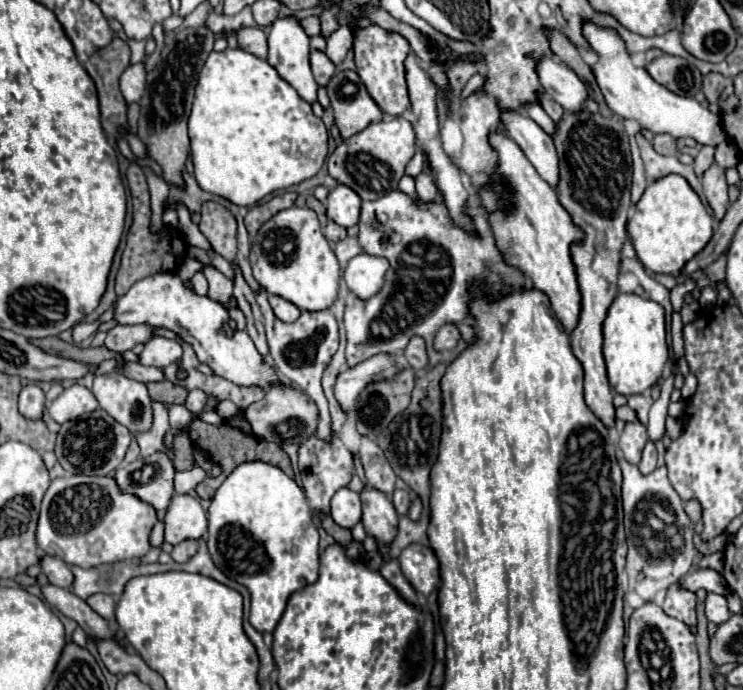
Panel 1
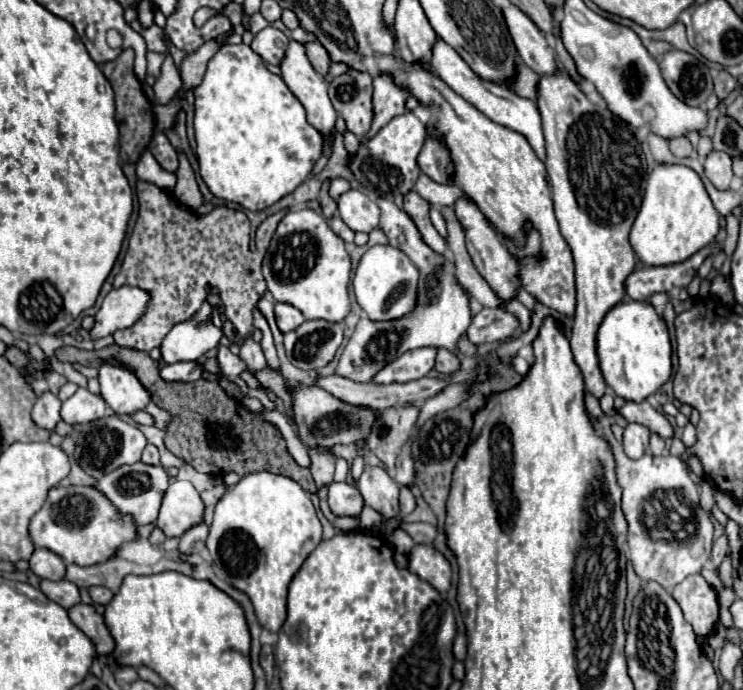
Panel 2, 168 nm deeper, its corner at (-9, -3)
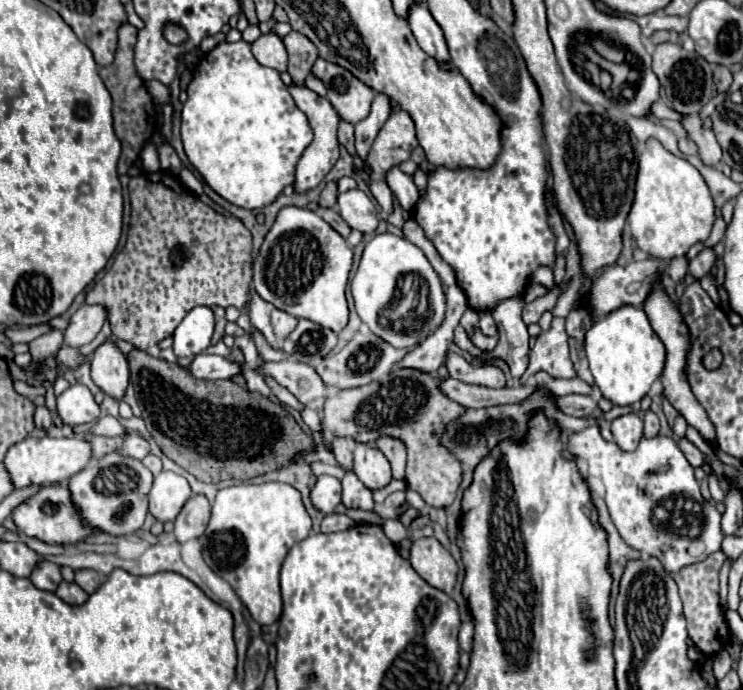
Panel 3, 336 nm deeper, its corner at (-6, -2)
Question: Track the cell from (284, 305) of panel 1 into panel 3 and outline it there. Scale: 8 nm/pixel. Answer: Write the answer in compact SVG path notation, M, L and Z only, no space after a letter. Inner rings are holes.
M284 310L272 312L272 328L274 328L276 338L284 340L296 328L296 324L298 324L298 320L294 316L290 316L288 312L284 312Z

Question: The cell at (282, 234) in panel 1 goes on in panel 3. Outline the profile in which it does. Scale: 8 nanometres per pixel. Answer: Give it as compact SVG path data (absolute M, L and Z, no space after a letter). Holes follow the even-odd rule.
M286 206L278 212L254 260L254 290L278 310L340 332L348 322L346 284L350 268L352 250L328 222L308 208Z

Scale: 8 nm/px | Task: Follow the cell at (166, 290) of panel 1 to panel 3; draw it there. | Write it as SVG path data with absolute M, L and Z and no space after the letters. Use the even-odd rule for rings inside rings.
M84 304L70 318L70 326L64 330L64 344L80 348L96 338L102 324L108 320L108 310L102 304Z

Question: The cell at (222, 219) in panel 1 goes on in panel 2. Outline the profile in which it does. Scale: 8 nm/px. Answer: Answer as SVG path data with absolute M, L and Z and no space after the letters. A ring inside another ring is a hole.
M137 181L135 191L139 199L139 217L131 233L129 249L125 253L121 271L113 279L113 287L123 287L123 285L139 287L149 293L149 303L145 313L129 329L119 329L113 333L115 343L137 351L151 351L153 347L159 347L165 335L173 329L173 325L187 321L211 293L217 293L223 299L227 319L237 327L243 343L253 327L253 309L257 307L257 301L265 295L267 289L261 275L261 261L255 259L253 253L249 251L247 215L243 211L229 209L229 207L217 207L207 215L197 215L195 211L181 207L171 191L165 191L147 181Z

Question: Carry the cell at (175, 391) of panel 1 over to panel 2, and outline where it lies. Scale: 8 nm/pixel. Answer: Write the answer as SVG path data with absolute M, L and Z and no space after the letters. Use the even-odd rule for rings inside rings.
M109 345L103 347L101 351L81 351L75 347L61 347L55 351L55 357L59 361L81 363L91 367L99 367L101 363L113 359L115 363L131 369L141 381L141 385L151 393L151 401L171 415L165 427L165 447L175 457L195 467L195 471L211 477L223 477L229 471L235 471L239 475L269 471L297 481L305 491L317 491L309 469L301 469L289 455L279 429L273 423L265 421L259 413L249 411L247 407L243 407L243 403L229 397L217 381L207 379L199 379L195 383L165 381L159 375L159 363L153 361L149 353L119 345Z

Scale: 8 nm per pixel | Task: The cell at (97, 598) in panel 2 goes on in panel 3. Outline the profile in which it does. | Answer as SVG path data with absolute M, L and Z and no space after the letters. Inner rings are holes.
M78 570L76 572L76 584L86 592L86 594L94 594L104 582L104 576L94 572L94 570Z

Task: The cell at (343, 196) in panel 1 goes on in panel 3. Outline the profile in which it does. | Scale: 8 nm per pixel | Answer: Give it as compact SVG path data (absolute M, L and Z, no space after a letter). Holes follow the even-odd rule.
M348 190L344 194L338 194L338 212L354 230L374 232L378 226L378 212L362 190Z

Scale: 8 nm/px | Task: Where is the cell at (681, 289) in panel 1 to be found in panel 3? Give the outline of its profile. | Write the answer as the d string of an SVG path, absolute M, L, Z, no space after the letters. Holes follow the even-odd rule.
M717 217L709 238L704 242L704 246L707 248L713 248L725 235L727 225L722 217Z

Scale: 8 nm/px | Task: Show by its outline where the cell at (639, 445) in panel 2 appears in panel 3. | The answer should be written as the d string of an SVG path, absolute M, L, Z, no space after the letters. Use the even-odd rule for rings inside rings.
M626 414L616 420L612 420L610 430L614 434L614 442L622 450L636 450L640 438L644 436L644 424L642 418L636 414Z

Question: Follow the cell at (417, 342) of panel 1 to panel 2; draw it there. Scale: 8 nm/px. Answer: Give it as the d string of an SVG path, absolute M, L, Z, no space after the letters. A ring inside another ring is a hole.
M439 349L437 353L437 361L435 361L435 369L439 373L447 373L447 375L453 375L457 369L461 367L461 361L455 353L447 351L447 349Z

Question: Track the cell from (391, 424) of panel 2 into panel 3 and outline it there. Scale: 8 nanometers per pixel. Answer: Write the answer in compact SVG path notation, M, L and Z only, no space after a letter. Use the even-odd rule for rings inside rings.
M382 436L374 444L392 464L392 478L404 478L404 468L406 468L406 446L404 446L404 442L400 442L400 438Z

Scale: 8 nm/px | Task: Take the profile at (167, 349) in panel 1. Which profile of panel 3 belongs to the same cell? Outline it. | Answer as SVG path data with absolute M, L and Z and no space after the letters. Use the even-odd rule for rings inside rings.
M208 306L192 308L174 330L174 354L178 358L196 356L210 346L214 332L214 314Z

